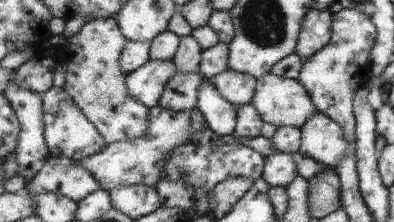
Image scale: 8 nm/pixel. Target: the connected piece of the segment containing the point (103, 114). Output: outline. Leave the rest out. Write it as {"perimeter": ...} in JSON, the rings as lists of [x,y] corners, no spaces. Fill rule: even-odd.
{"perimeter":[[[94,18],[78,36],[70,38],[74,60],[66,77],[66,92],[95,122],[109,143],[146,138],[150,132],[152,110],[130,94],[129,76],[123,70],[123,54],[128,41],[117,18]]]}

